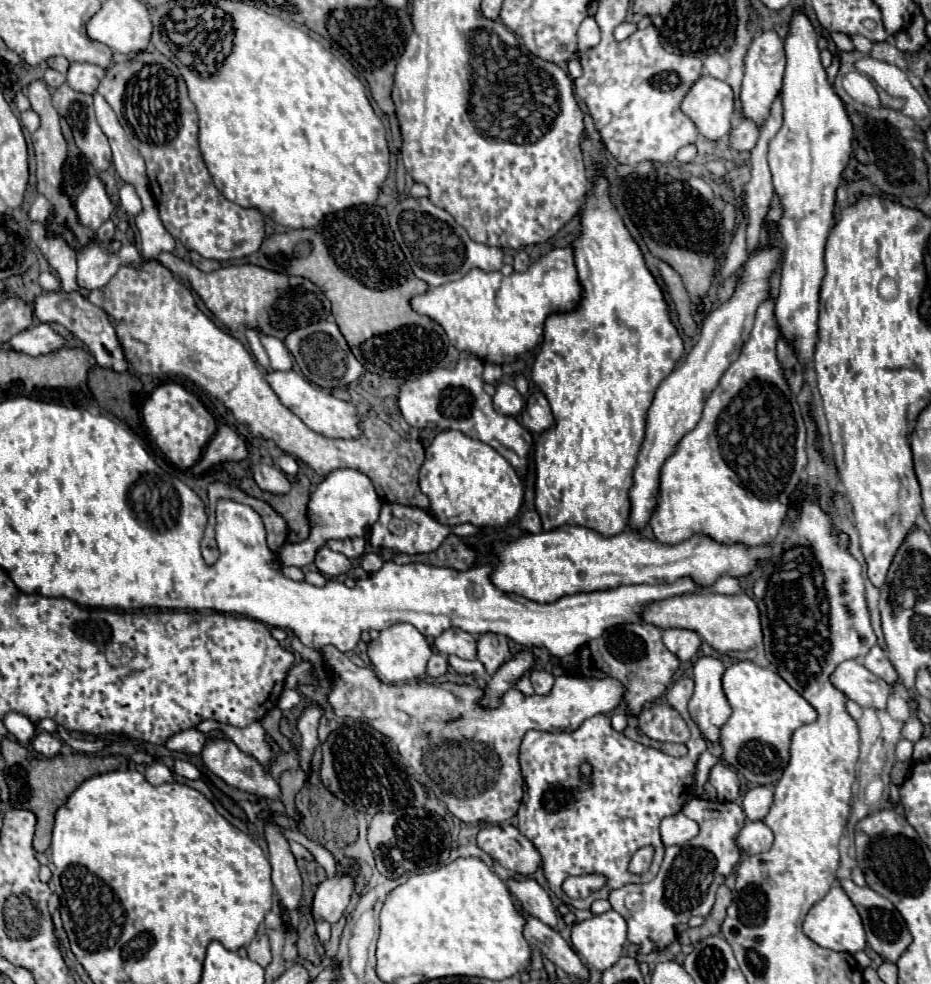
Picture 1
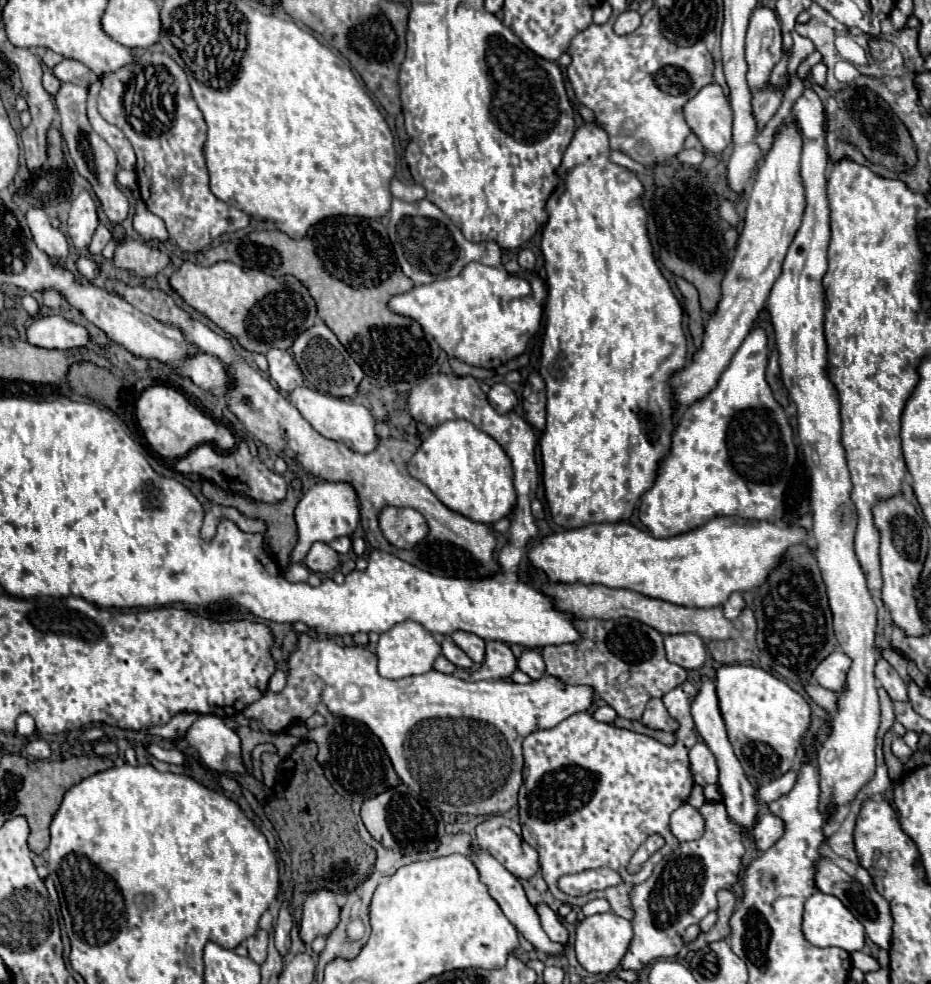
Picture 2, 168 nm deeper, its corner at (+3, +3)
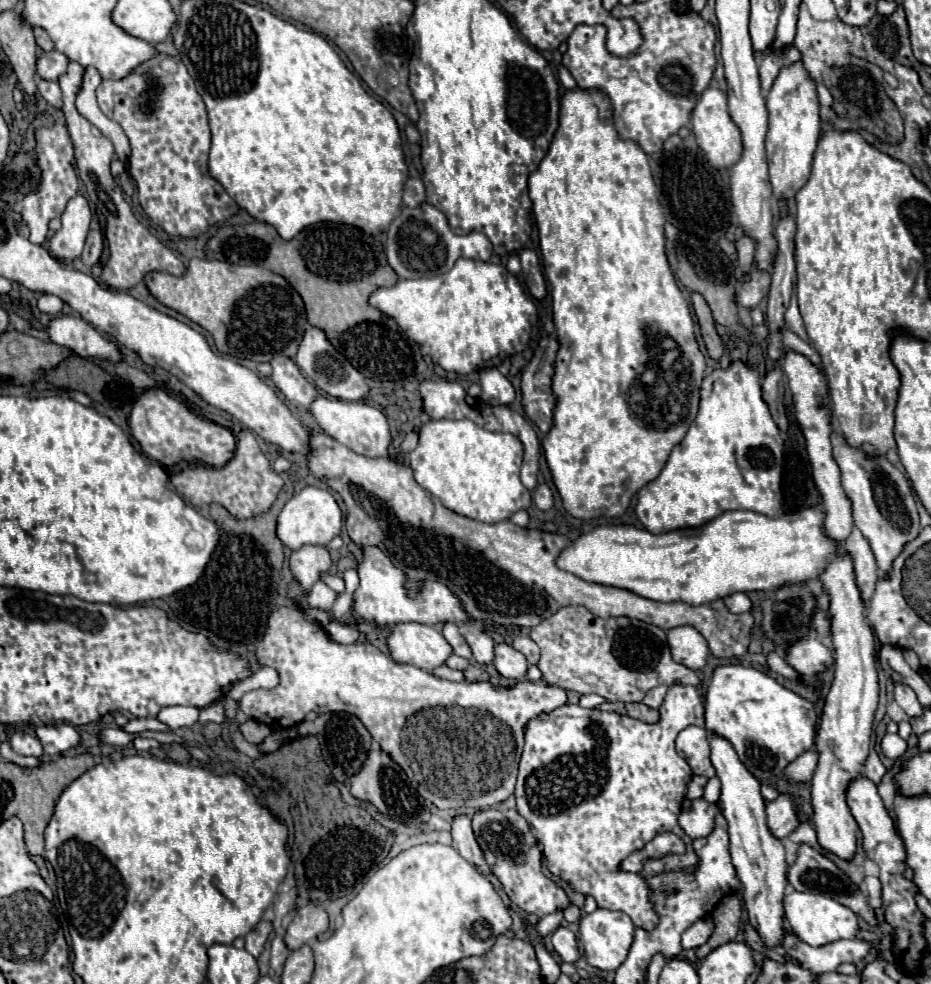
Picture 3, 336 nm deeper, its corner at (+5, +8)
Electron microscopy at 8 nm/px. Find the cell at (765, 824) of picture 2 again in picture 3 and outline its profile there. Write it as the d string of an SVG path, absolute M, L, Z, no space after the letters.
M780 794L776 800L766 804L768 828L776 838L786 838L796 830L800 820L796 820L796 802L790 794Z

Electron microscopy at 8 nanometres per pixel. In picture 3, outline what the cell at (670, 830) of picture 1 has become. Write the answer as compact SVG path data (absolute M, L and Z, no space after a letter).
M702 798L692 800L690 810L684 810L680 814L680 826L682 830L690 836L690 838L702 838L708 836L708 832L712 832L714 828L714 818L716 818L716 810L720 812L720 808L716 804L710 804Z

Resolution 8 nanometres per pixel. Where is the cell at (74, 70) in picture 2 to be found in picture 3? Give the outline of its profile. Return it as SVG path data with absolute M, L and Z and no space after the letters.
M50 50L36 60L36 74L44 80L58 80L58 76L66 72L66 66L68 58L56 50Z

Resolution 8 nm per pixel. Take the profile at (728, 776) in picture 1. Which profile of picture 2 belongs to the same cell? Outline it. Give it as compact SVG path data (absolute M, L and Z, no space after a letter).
M700 741L690 749L690 769L698 785L718 783L718 765L712 751Z

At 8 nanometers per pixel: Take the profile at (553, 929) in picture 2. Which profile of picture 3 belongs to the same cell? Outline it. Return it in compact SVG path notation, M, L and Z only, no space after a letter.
M558 928L554 934L552 934L552 944L554 944L554 950L558 952L558 956L564 960L564 962L578 962L582 952L580 952L580 946L578 946L578 940L574 936L572 930L568 928Z

